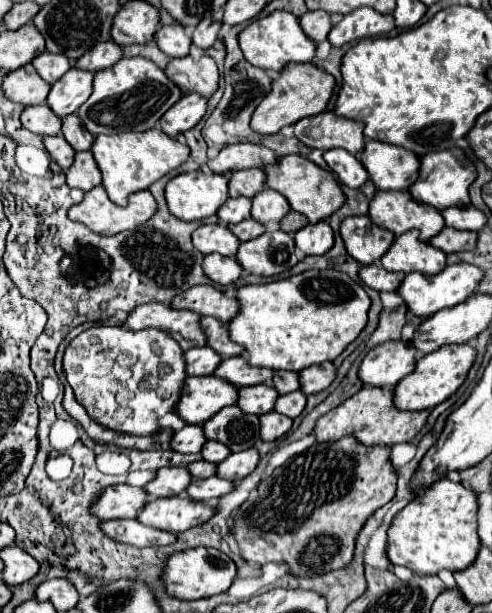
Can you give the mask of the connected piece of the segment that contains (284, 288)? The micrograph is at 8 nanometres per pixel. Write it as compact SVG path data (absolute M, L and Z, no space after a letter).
M311 269L265 285L237 289L241 311L229 321L229 335L243 345L253 367L303 371L315 363L335 361L367 325L369 295L359 281L335 269Z

